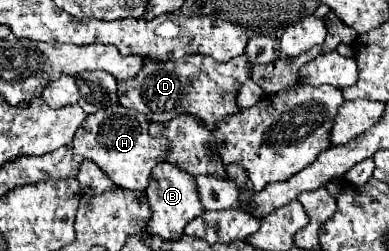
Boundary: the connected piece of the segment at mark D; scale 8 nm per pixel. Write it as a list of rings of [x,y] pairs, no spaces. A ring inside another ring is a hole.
[[[188,55],[176,61],[154,61],[144,63],[140,75],[120,83],[120,103],[124,107],[136,109],[148,117],[148,121],[164,123],[180,113],[194,115],[200,119],[208,131],[216,131],[218,123],[234,115],[238,109],[238,91],[252,77],[252,65],[246,55],[234,57],[228,63],[218,63],[206,55]]]

